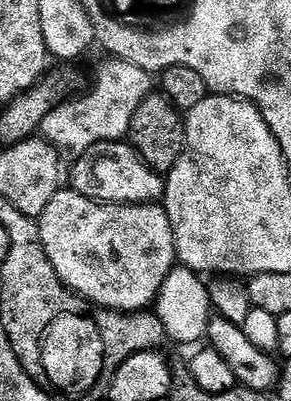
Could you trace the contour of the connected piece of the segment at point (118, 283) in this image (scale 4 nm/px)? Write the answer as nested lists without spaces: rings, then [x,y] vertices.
[[[60,189],[52,201],[48,201],[48,209],[38,220],[38,232],[40,241],[44,245],[44,253],[48,253],[48,261],[56,269],[60,281],[70,288],[74,294],[85,299],[87,303],[93,303],[96,307],[107,307],[109,311],[145,311],[157,300],[160,289],[168,277],[168,273],[174,270],[178,258],[178,250],[174,244],[174,234],[172,233],[172,221],[168,217],[165,206],[158,203],[98,203],[95,199],[89,199],[73,189]]]

